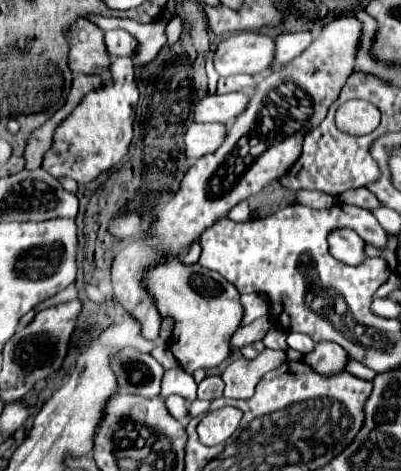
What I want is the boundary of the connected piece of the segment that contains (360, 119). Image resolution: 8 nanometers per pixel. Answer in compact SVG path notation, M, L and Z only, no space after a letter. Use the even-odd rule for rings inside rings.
M364 100L344 102L336 114L336 126L354 136L372 132L376 128L376 122L378 122L376 106Z

